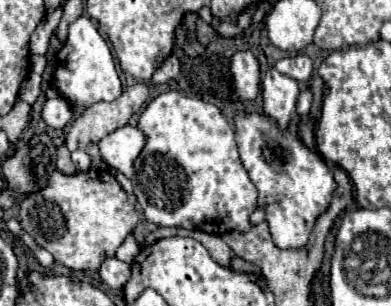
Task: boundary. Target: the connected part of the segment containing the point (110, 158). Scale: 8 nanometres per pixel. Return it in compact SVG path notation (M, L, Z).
M124 125L98 141L100 157L104 159L104 163L124 173L126 177L132 177L132 163L142 147L144 133L140 133L134 125Z

